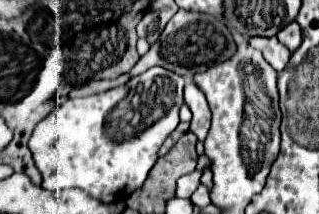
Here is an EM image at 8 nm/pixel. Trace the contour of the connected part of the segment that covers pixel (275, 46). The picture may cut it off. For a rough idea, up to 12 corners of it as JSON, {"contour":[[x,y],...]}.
{"contour":[[251,37],[249,43],[265,55],[275,71],[291,59],[277,37]]}

